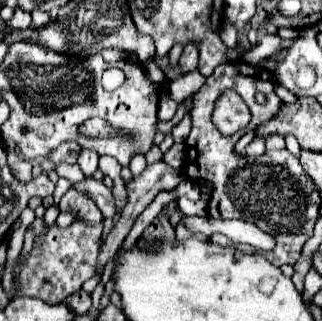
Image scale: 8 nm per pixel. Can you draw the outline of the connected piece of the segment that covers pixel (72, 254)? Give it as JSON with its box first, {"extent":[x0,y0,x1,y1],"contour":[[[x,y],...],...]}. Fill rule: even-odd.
{"extent":[16,220,102,304],"contour":[[[34,220],[34,232],[42,234],[46,232],[46,240],[42,248],[32,250],[32,256],[26,260],[26,264],[16,266],[16,274],[20,274],[22,290],[16,288],[16,296],[22,292],[24,296],[36,296],[48,304],[64,302],[68,296],[80,290],[82,282],[92,278],[96,274],[96,260],[100,250],[100,236],[102,236],[102,224],[88,226],[80,220],[74,220],[68,228],[52,226],[50,230],[44,228],[44,220]]]}

